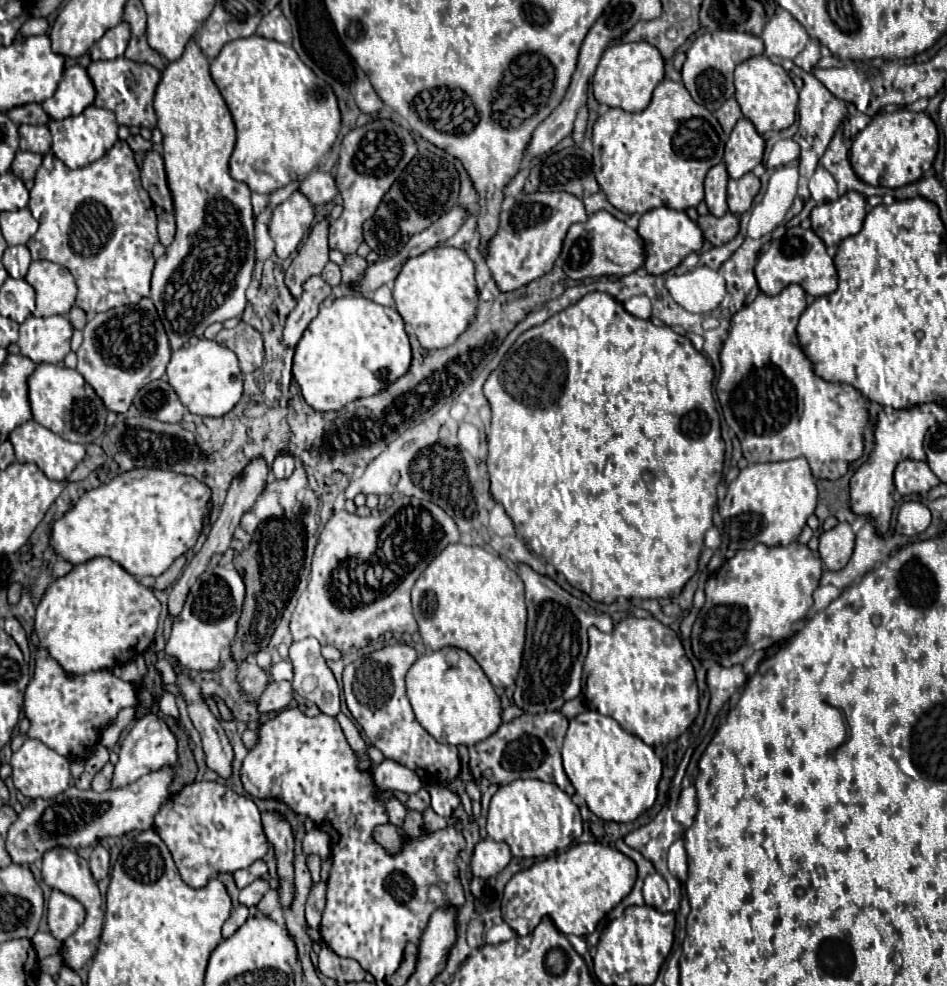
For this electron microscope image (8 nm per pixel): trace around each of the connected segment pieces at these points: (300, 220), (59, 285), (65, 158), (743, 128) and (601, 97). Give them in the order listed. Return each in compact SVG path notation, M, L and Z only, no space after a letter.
M295 191L287 201L273 209L273 217L269 223L269 235L275 241L275 253L285 259L289 257L305 233L309 233L311 223L315 219L315 209L311 201L299 191Z
M33 261L25 279L37 293L37 315L69 313L77 295L77 285L69 269L51 261Z
M91 105L77 117L67 117L63 121L57 121L57 119L49 121L49 131L53 135L51 151L69 169L79 169L79 167L91 165L93 161L101 159L115 145L117 129L119 129L119 125L115 121L115 113L111 113L109 109L101 109L101 107Z
M739 119L729 135L729 141L725 143L723 161L729 177L739 179L745 173L749 173L757 163L761 163L763 149L765 149L765 141L755 131L751 121Z
M647 41L639 43L615 43L605 49L593 77L593 95L601 105L621 107L623 111L637 113L643 111L649 101L655 85L663 79L663 57Z

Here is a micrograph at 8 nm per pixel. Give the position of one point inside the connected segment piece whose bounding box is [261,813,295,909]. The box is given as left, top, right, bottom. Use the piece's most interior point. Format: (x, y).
(278, 832)

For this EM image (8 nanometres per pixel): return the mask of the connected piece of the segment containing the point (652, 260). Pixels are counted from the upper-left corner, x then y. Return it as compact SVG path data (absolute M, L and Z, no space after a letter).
M657 207L641 215L637 233L643 241L643 253L645 253L645 269L651 275L665 275L667 271L675 269L683 257L687 257L693 251L699 251L703 245L703 233L697 227L695 221L691 221L683 211L673 211L667 207Z

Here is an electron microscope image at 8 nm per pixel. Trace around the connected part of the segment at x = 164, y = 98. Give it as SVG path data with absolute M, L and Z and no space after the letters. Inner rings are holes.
M195 39L187 43L185 53L177 61L171 61L163 69L155 93L155 113L159 119L157 127L163 133L163 159L175 201L177 235L167 247L165 255L155 263L151 301L155 303L163 321L171 349L177 351L195 337L195 331L199 331L201 337L211 323L225 323L243 313L247 303L245 289L251 283L255 265L253 211L249 187L229 175L229 157L235 147L235 125L219 89L209 75L209 59L203 55Z

